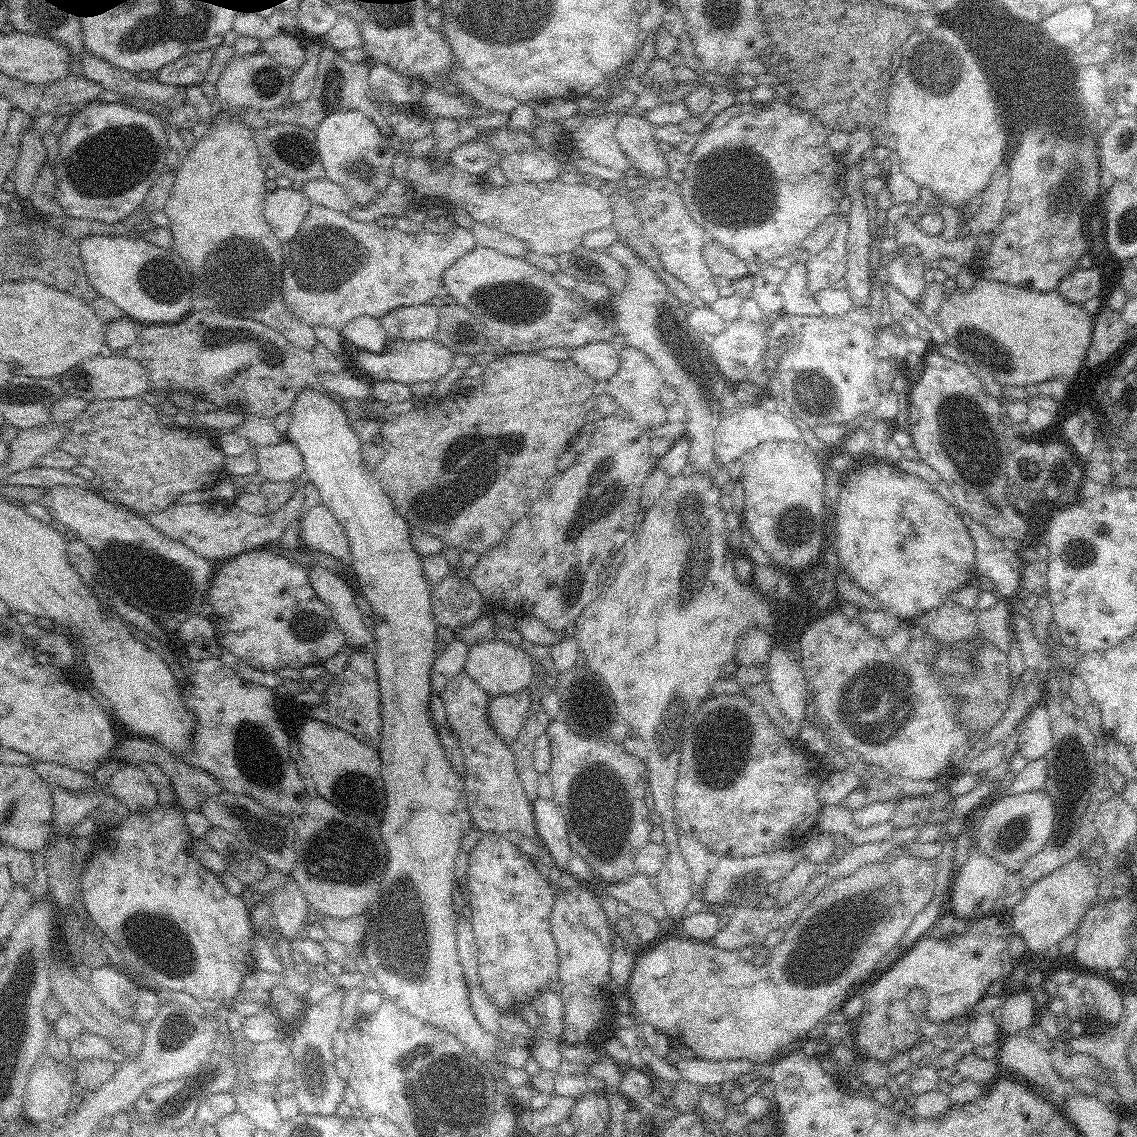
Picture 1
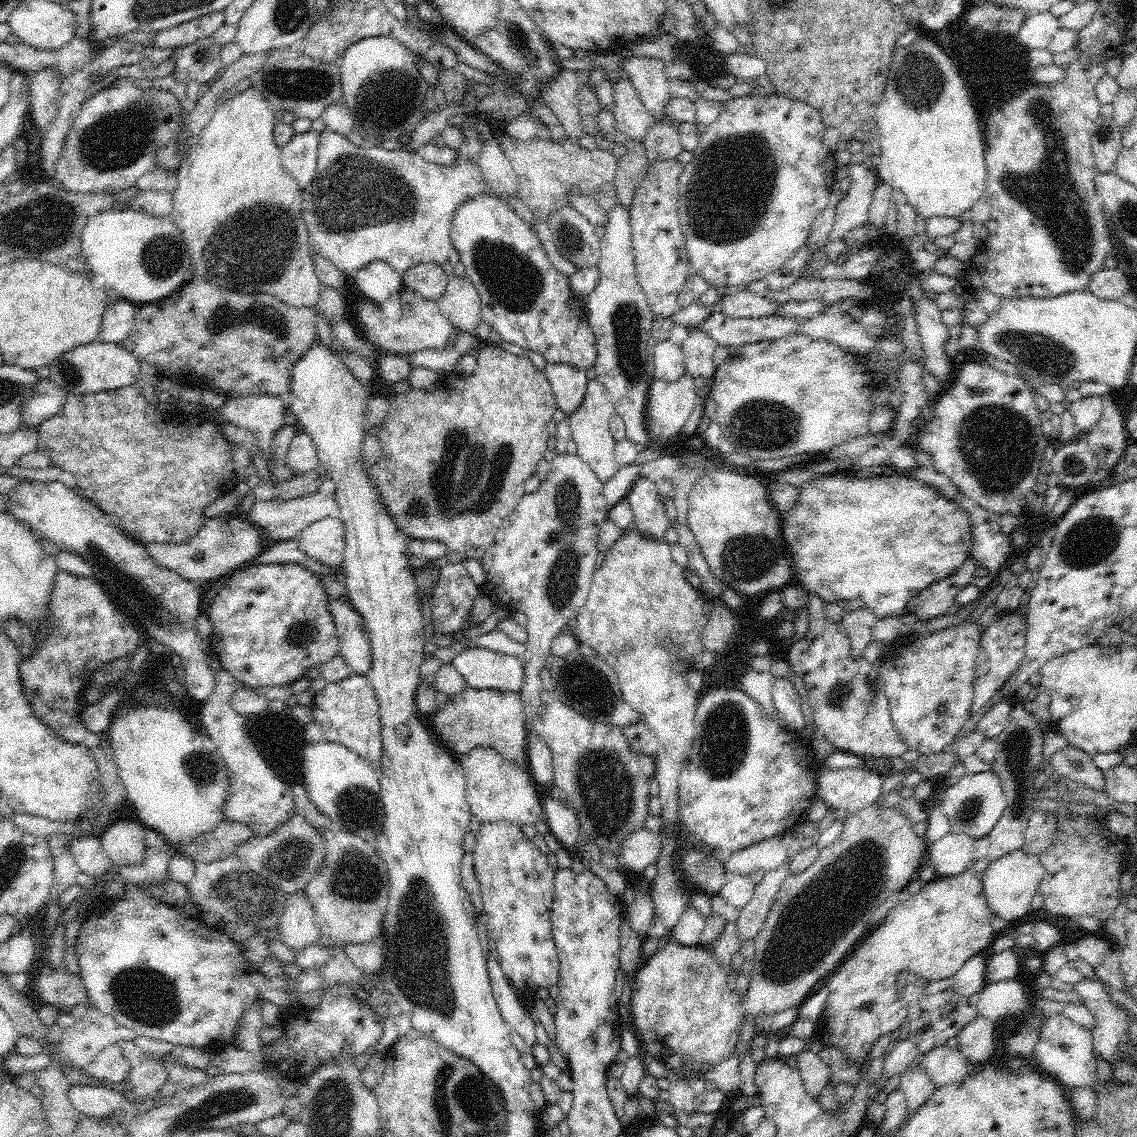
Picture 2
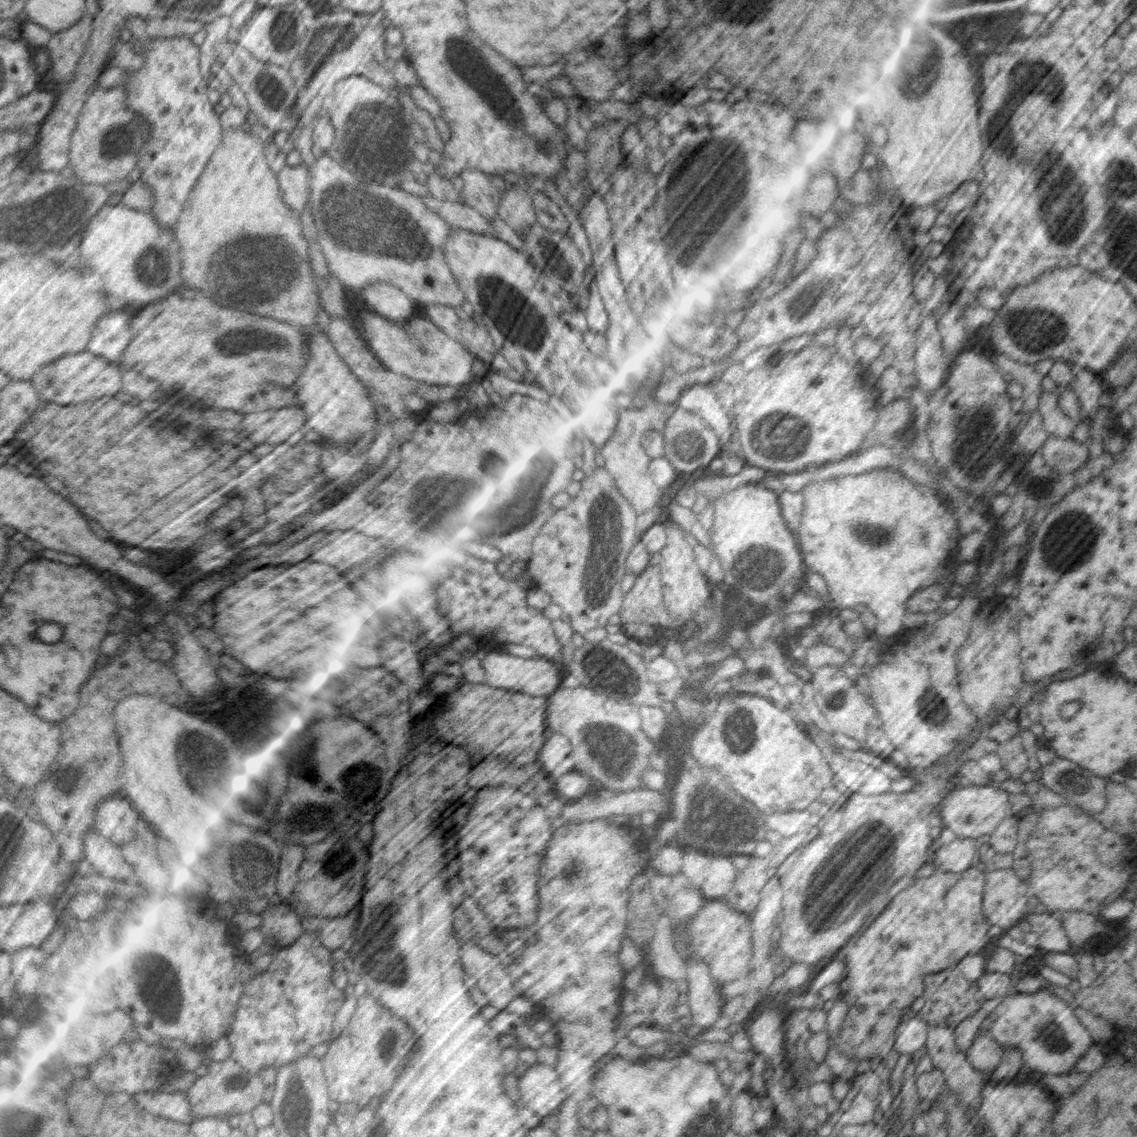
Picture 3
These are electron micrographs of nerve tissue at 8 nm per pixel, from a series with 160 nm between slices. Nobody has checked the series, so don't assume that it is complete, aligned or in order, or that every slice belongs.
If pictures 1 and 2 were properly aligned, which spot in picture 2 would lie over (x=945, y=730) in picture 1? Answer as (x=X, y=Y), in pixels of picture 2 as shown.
(x=910, y=721)

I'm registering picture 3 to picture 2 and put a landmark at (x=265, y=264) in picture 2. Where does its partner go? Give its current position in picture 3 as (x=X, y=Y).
(x=272, y=287)

